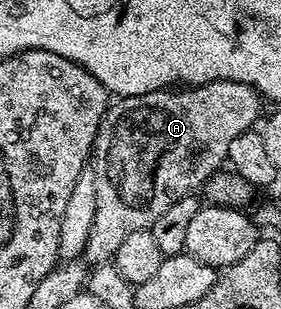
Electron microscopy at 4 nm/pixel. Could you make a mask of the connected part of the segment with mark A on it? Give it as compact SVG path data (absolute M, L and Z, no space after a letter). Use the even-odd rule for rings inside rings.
M226 80L189 86L184 90L123 96L110 103L91 153L95 178L95 222L91 222L91 234L83 253L84 263L96 266L112 261L119 246L123 246L123 238L127 238L127 234L140 228L152 229L153 223L176 200L196 193L228 161L231 142L235 142L239 134L250 131L258 123L262 115L261 104L263 97L254 88L243 82Z

